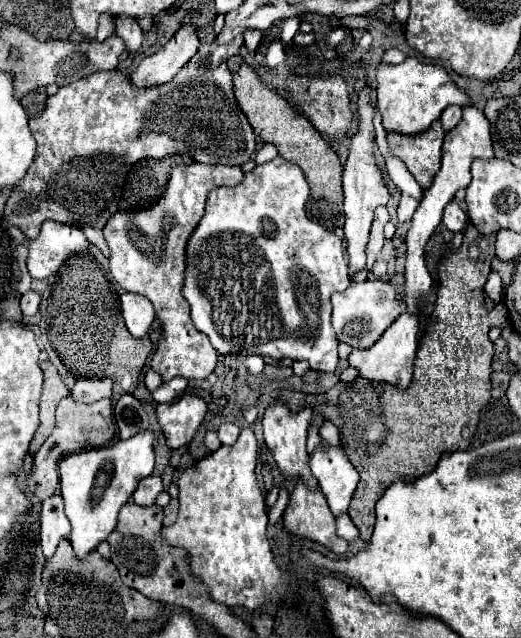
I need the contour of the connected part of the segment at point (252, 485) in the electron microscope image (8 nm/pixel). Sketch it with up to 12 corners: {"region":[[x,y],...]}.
{"region":[[241,430],[179,482],[163,542],[215,602],[277,606],[257,440]]}

